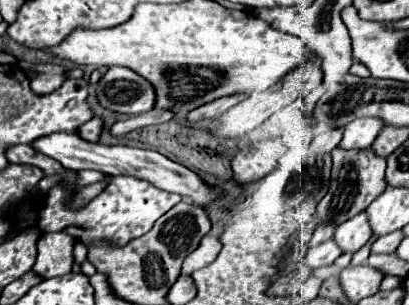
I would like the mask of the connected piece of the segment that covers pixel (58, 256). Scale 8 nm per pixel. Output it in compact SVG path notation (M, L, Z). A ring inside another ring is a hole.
M43 233L39 239L39 255L35 263L35 273L39 277L61 277L73 269L73 243L71 235L63 233Z

